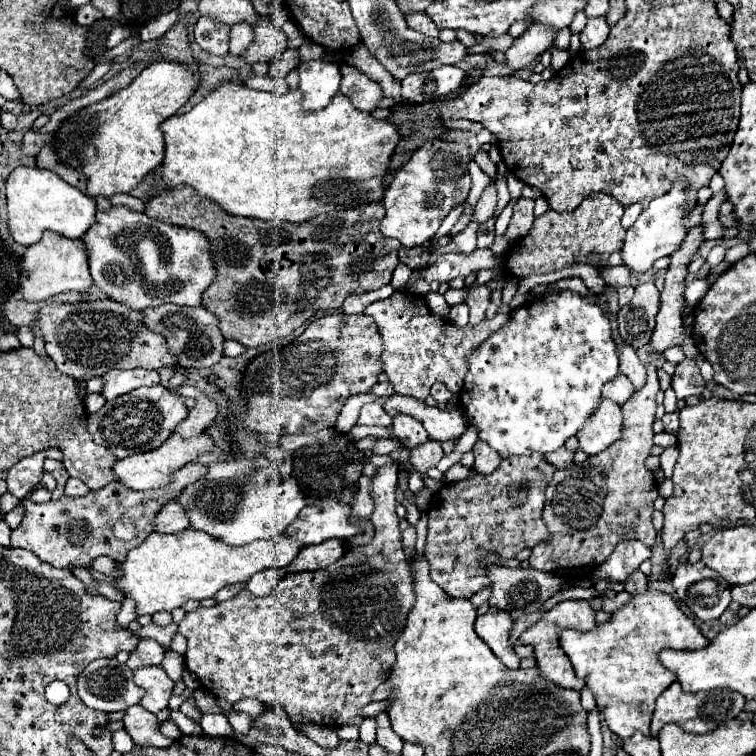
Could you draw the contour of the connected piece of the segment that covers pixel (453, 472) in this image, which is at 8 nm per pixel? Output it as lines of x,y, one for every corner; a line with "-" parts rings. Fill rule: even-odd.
453,464
443,476
445,476
445,482
459,482
459,480
465,480
465,476
469,476
471,470
461,466
461,464

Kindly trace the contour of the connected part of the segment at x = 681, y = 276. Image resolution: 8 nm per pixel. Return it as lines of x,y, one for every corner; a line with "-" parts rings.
695,226
689,230
687,234
687,244
683,244
683,248
679,248
679,252
673,252
671,254
671,264
667,268
667,274
665,274
665,288
661,292
661,310
657,314
657,326
653,330
653,338
649,342
649,350
655,350
655,352
663,352
671,346
681,346
685,356
695,360
699,350
695,348
695,342
691,340
691,336
687,334
687,330
683,328
683,318
681,318
681,310
683,310
683,304
685,304
685,298
683,298
683,290
685,290
685,278
687,278
687,266
693,258
693,254
697,252
697,248
701,246
701,242
705,240
703,236
703,226

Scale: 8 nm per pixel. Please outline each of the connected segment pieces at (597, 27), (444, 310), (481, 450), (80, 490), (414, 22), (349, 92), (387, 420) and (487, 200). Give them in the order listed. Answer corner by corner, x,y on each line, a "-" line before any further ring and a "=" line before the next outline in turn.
589,18
585,30
579,36
581,36
581,48
583,50
599,48
609,36
609,24
605,20
599,20
599,18
=
429,292
429,294
425,296
425,300
427,300
429,310
431,310
435,316
439,316
439,318
447,320
447,314
449,314
449,304
445,302
445,298
443,298
441,294
437,294
437,292
=
477,440
475,448
473,448
473,454
475,454
475,466
473,470
479,472
479,474
491,474
495,472
495,468
499,466
501,462
501,456
499,452
495,452
487,442
483,440
=
69,478
67,480
67,486
65,486
65,496
71,496
71,498
77,498
77,496
85,496
89,492
89,488
77,480
77,478
=
414,12
406,17
407,25
417,32
423,32
425,36
437,38
439,30
435,30
435,24
423,14
423,12
=
341,64
341,92
345,96
351,98
353,106
357,110
365,110
365,112
373,112
379,104
379,100
383,98
383,90
381,86
367,78
363,72
359,72
357,68
349,66
349,64
=
373,402
373,404
365,404
361,408
361,416
357,420
357,424
365,424
365,426
391,426
391,416
383,410
381,402
=
491,182
491,184
485,188
485,192
481,194
481,198
479,198
477,206
475,206
473,218
483,224
485,220
489,220
489,218
493,216
495,206
497,206
497,190
495,190
495,184

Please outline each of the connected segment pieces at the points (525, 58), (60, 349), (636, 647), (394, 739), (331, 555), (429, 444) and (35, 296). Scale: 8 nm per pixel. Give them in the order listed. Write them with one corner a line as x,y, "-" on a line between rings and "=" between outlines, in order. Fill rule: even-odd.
531,24
519,38
515,38
513,46
505,52
507,66
513,70
527,68
535,58
539,58
555,44
555,38
555,28
547,28
545,24
=
109,298
79,304
45,304
39,310
39,324
45,350
53,358
57,370
75,380
91,380
113,368
159,370
177,364
177,356
167,348
165,338
143,324
141,310
127,308
=
657,590
635,594
633,600
615,612
609,622
597,624
591,632
565,630
559,642
569,656
575,674
593,690
605,722
619,738
631,738
635,732
651,734
649,724
655,700
675,682
675,674
659,662
659,652
665,648
701,650
709,644
695,622
681,612
675,600
=
379,714
377,716
377,744
381,744
387,752
395,752
401,754
403,748
403,740
391,730
391,722
387,720
387,714
=
331,538
323,544
307,546
299,552
299,556
287,566
287,572
303,572
303,570
323,570
329,564
337,562
345,554
345,542
=
425,440
423,444
419,444
417,448
411,450
409,454
409,462
413,466
413,470
417,470
419,474
427,472
431,466
437,466
437,462
443,458
443,448
441,442
437,440
=
45,232
41,242
27,248
23,256
21,266
21,290
27,302
39,302
47,300
61,292
87,292
87,288
93,284
93,278
89,274
89,256
87,246
83,238
65,238
57,232

